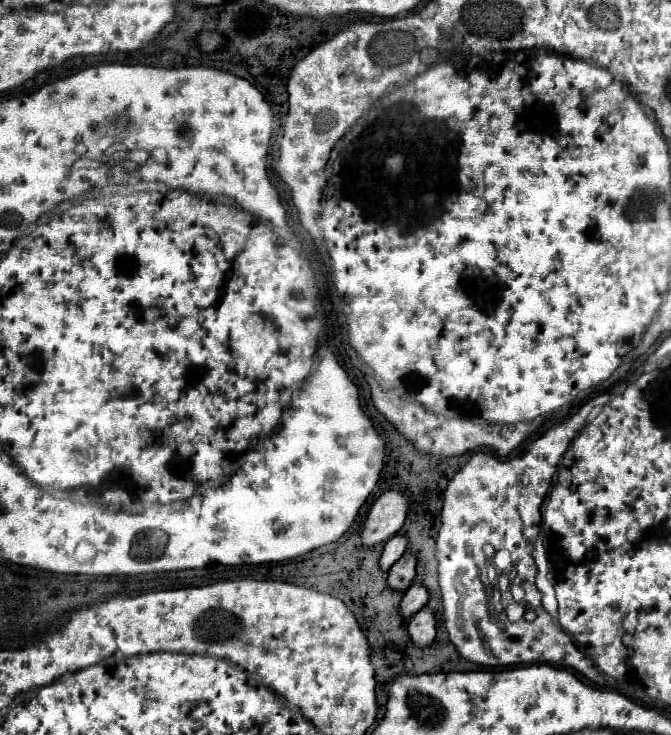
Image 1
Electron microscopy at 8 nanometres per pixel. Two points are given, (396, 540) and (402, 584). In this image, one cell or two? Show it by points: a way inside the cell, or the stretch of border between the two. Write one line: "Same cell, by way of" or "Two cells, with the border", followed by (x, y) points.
Two cells, with the border (388, 572), (389, 569), (391, 569), (391, 567), (393, 567), (393, 565), (406, 552), (408, 552)

